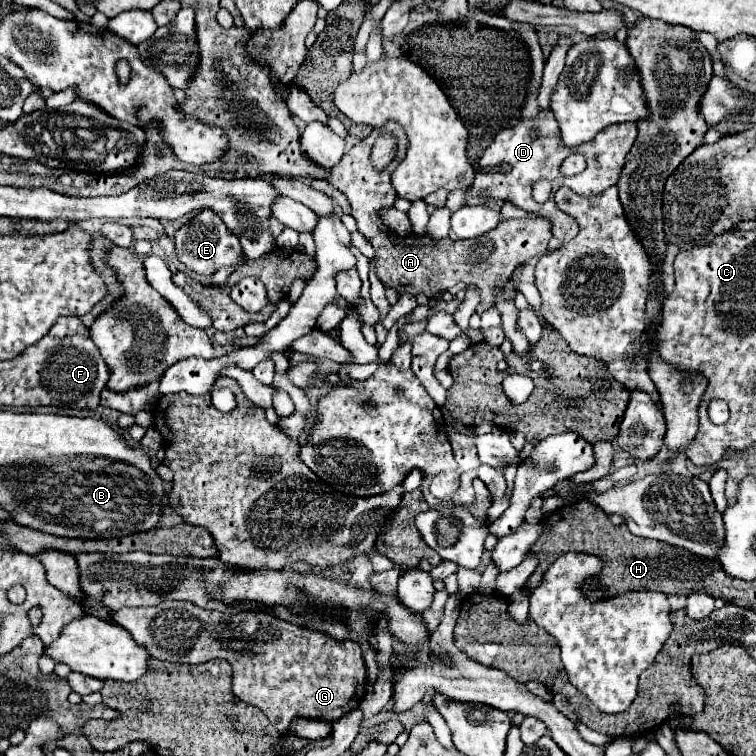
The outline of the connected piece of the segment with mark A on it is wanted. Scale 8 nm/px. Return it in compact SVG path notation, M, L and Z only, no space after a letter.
M375 128L371 136L363 138L357 146L353 146L343 160L329 170L327 182L335 188L339 188L347 200L351 202L351 216L357 220L359 232L369 238L373 248L377 250L377 276L383 282L385 288L395 288L399 294L425 294L427 298L435 298L439 292L445 292L453 288L455 284L463 282L465 286L473 286L479 290L479 304L475 308L477 314L483 314L487 308L495 304L495 296L503 290L503 284L511 278L513 270L529 262L533 256L541 256L547 250L551 228L549 220L545 218L513 218L513 220L501 220L497 228L493 228L485 236L477 236L471 240L451 240L451 238L431 238L427 234L407 234L399 236L391 232L383 220L381 212L385 208L391 208L397 192L391 184L391 176L385 176L383 172L375 172L371 168L371 148L377 136L389 130Z

